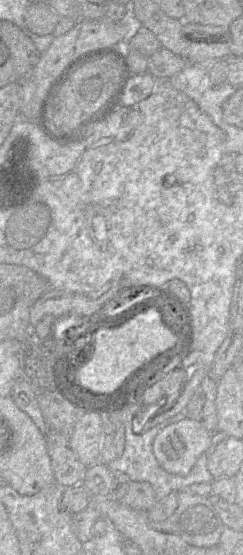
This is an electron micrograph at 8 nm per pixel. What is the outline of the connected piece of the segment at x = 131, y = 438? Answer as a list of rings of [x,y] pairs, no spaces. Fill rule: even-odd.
[[[187,406],[175,416],[164,420],[162,423],[150,428],[144,433],[134,433],[133,431],[133,422],[127,422],[125,425],[125,448],[123,454],[109,463],[108,468],[114,473],[125,473],[130,477],[131,481],[138,482],[147,482],[149,483],[156,495],[157,500],[160,498],[164,498],[172,492],[178,492],[181,489],[188,489],[188,487],[195,483],[212,483],[214,478],[212,474],[208,470],[207,466],[207,454],[202,454],[197,460],[196,464],[192,468],[192,470],[185,476],[174,475],[167,472],[163,469],[152,449],[152,444],[155,436],[158,432],[168,424],[172,424],[178,421],[181,421],[187,417]]]

